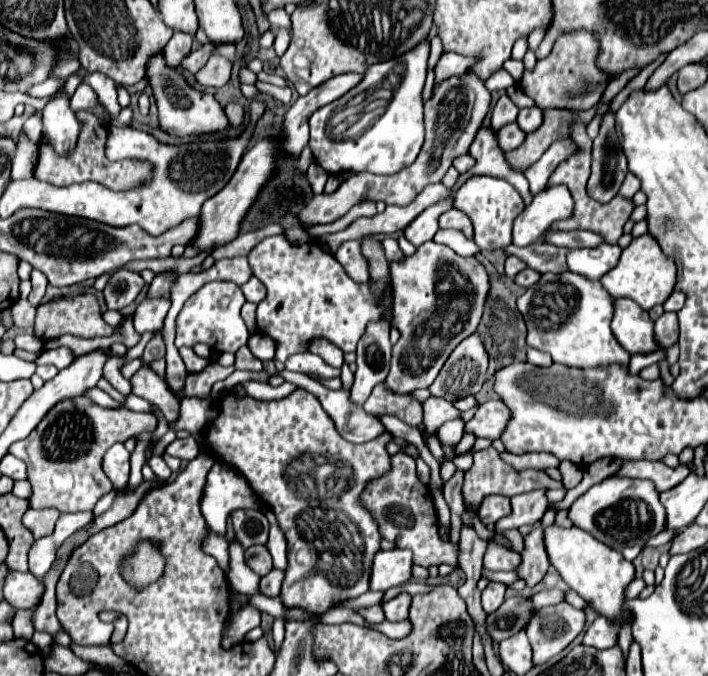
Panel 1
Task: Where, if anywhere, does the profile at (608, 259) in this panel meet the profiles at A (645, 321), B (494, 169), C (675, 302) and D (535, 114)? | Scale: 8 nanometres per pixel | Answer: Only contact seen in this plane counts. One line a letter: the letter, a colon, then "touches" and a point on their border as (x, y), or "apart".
A: apart
B: apart
C: apart
D: apart

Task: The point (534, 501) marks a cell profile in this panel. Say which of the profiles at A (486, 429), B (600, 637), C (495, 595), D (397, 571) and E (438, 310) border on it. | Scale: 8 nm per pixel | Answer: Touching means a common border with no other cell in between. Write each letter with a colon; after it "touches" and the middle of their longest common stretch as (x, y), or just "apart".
A: apart
B: apart
C: apart
D: apart
E: apart

